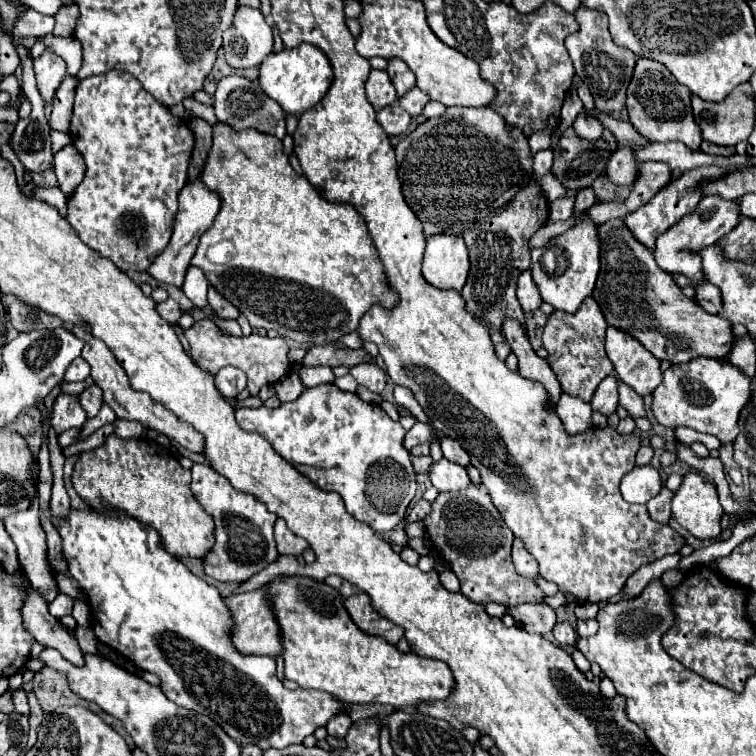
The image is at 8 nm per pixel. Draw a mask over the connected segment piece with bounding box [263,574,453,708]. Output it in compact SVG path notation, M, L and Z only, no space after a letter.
M279 576L263 586L269 606L275 612L275 620L281 630L283 644L283 662L285 662L285 678L297 682L305 690L323 690L345 704L385 704L393 708L417 706L419 702L431 702L447 698L453 690L453 674L447 664L423 658L413 652L399 652L397 646L389 644L379 636L367 636L361 632L351 620L349 612L343 606L341 594L327 586L325 582L317 582L307 576Z

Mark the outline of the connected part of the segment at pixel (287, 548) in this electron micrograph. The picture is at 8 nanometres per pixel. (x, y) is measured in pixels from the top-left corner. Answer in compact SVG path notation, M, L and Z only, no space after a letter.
M277 518L275 522L275 542L277 542L279 554L293 554L293 556L299 556L309 546L307 540L289 532L287 524L281 518Z

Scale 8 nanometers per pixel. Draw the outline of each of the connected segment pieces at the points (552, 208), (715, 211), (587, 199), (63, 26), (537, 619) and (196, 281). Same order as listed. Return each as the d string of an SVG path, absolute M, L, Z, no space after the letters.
M559 198L549 203L549 218L554 221L567 220L573 215L573 209L573 198Z
M705 196L697 204L693 214L687 214L683 220L679 220L675 226L671 226L667 232L657 236L653 256L657 264L669 272L669 274L683 274L693 282L703 282L703 266L701 266L701 250L715 244L721 236L725 236L735 224L739 222L739 208L737 200L729 202L719 196Z
M591 188L579 190L579 194L577 194L577 198L575 198L575 202L577 202L577 214L581 214L585 208L593 206L595 200L597 200L597 196L595 196L595 192L593 192Z
M75 3L63 5L54 17L56 23L53 35L60 37L71 36L79 17L78 6Z
M521 604L519 608L507 610L519 628L533 634L547 634L555 624L555 610L547 604Z
M191 266L191 268L187 270L185 284L183 284L185 296L187 296L197 308L207 306L207 288L209 288L209 284L207 284L203 272L199 272L199 268Z

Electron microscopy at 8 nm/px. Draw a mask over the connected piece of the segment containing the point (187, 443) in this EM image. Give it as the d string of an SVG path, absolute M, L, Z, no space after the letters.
M73 328L71 332L85 342L81 356L89 362L89 366L91 366L91 378L103 390L103 400L105 400L105 404L111 406L111 410L117 414L117 418L141 422L145 428L151 428L155 432L165 434L169 440L185 446L191 452L201 452L203 450L203 436L199 436L199 432L195 432L189 424L183 424L181 420L177 420L177 416L173 412L167 412L165 408L159 408L157 404L151 404L151 398L145 392L139 394L139 392L131 390L129 380L127 380L127 374L123 372L123 368L117 364L115 356L111 356L111 350L101 340L95 340L87 332L87 328Z

